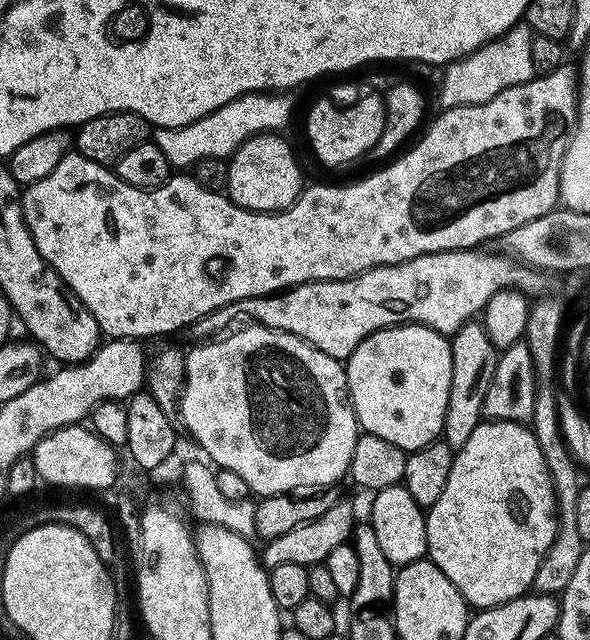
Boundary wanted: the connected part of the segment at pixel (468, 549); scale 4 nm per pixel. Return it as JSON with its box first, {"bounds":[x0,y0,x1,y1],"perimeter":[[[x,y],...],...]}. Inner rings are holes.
{"bounds":[425,419,559,610],"perimeter":[[[482,419],[481,424],[475,426],[471,438],[467,438],[467,442],[463,442],[463,446],[456,449],[451,475],[447,478],[447,487],[439,497],[439,502],[435,502],[435,506],[427,509],[425,521],[427,522],[427,546],[429,547],[428,559],[433,560],[435,566],[439,566],[439,570],[443,570],[443,574],[447,574],[447,578],[451,578],[451,582],[455,582],[455,586],[459,590],[459,594],[463,594],[466,604],[480,610],[514,600],[516,596],[526,595],[533,588],[533,580],[537,576],[539,566],[543,562],[551,542],[557,536],[559,523],[559,505],[557,494],[553,489],[553,479],[547,468],[547,462],[543,458],[543,450],[539,450],[539,442],[535,438],[532,427],[516,420]]]}

